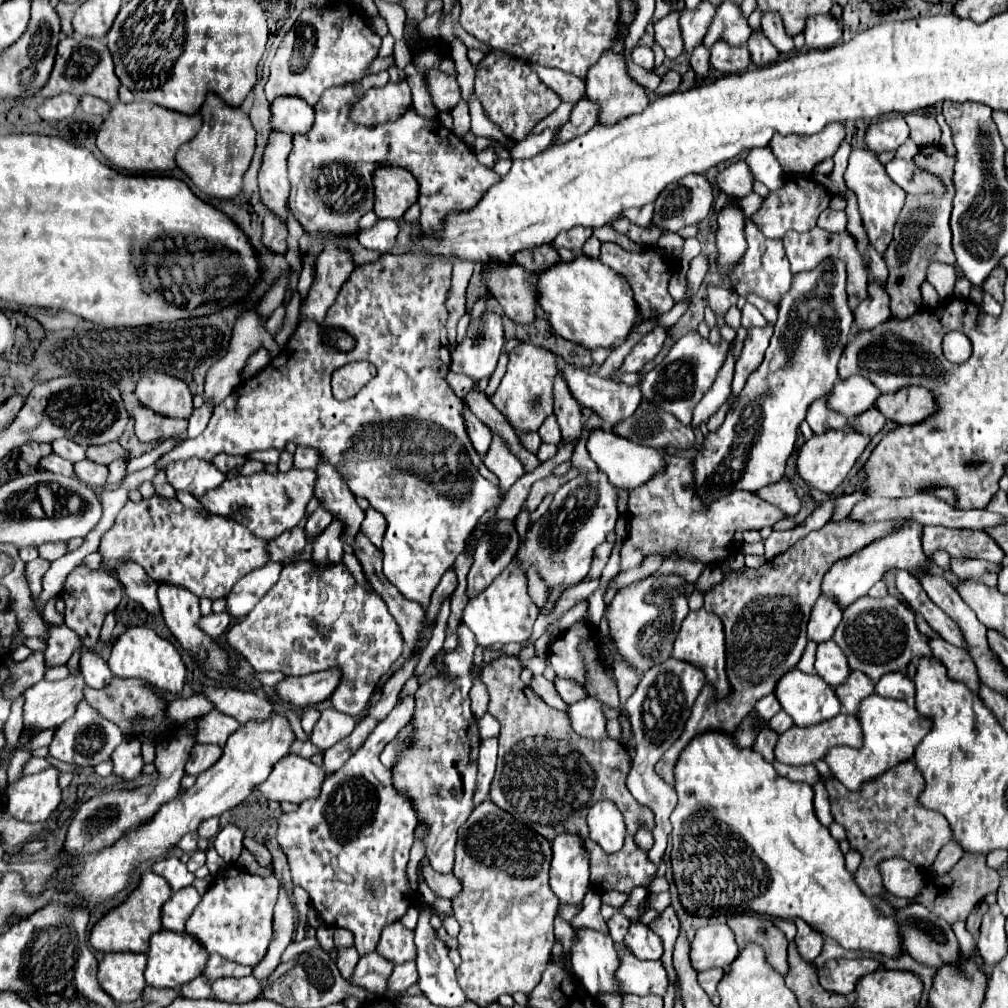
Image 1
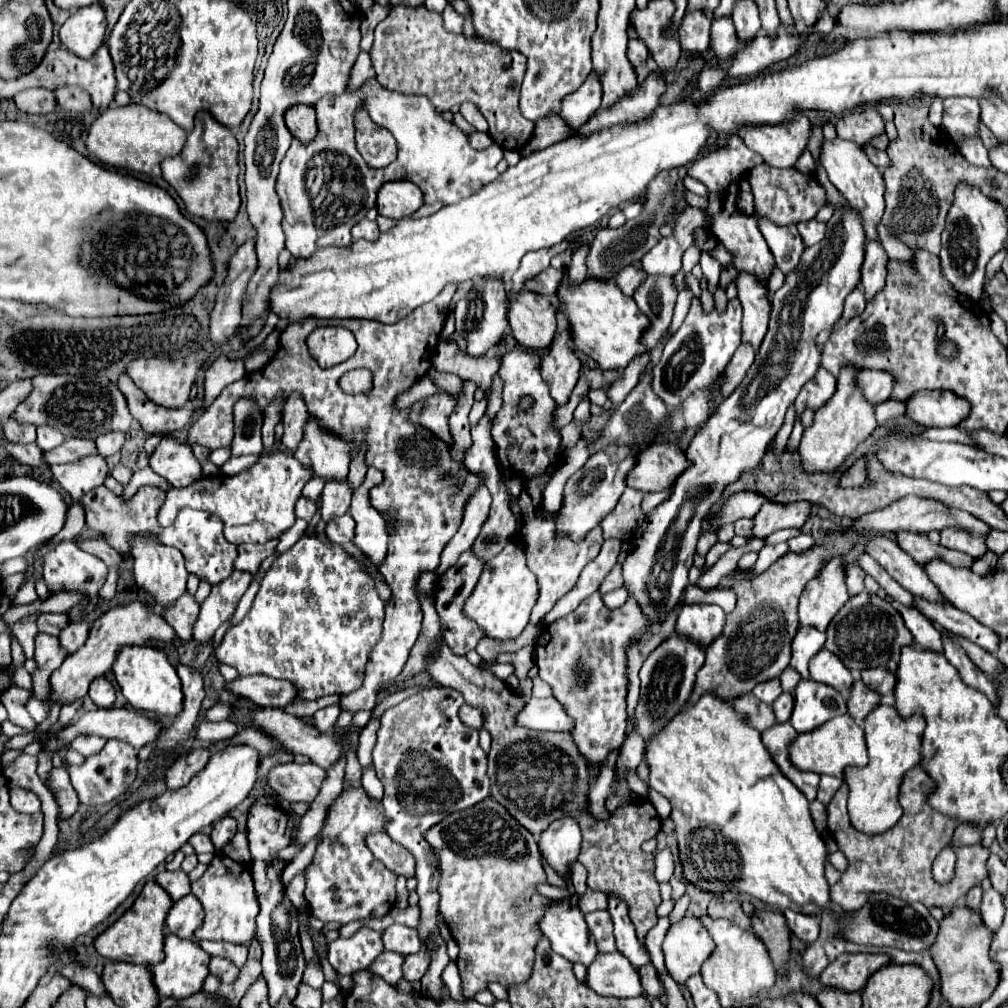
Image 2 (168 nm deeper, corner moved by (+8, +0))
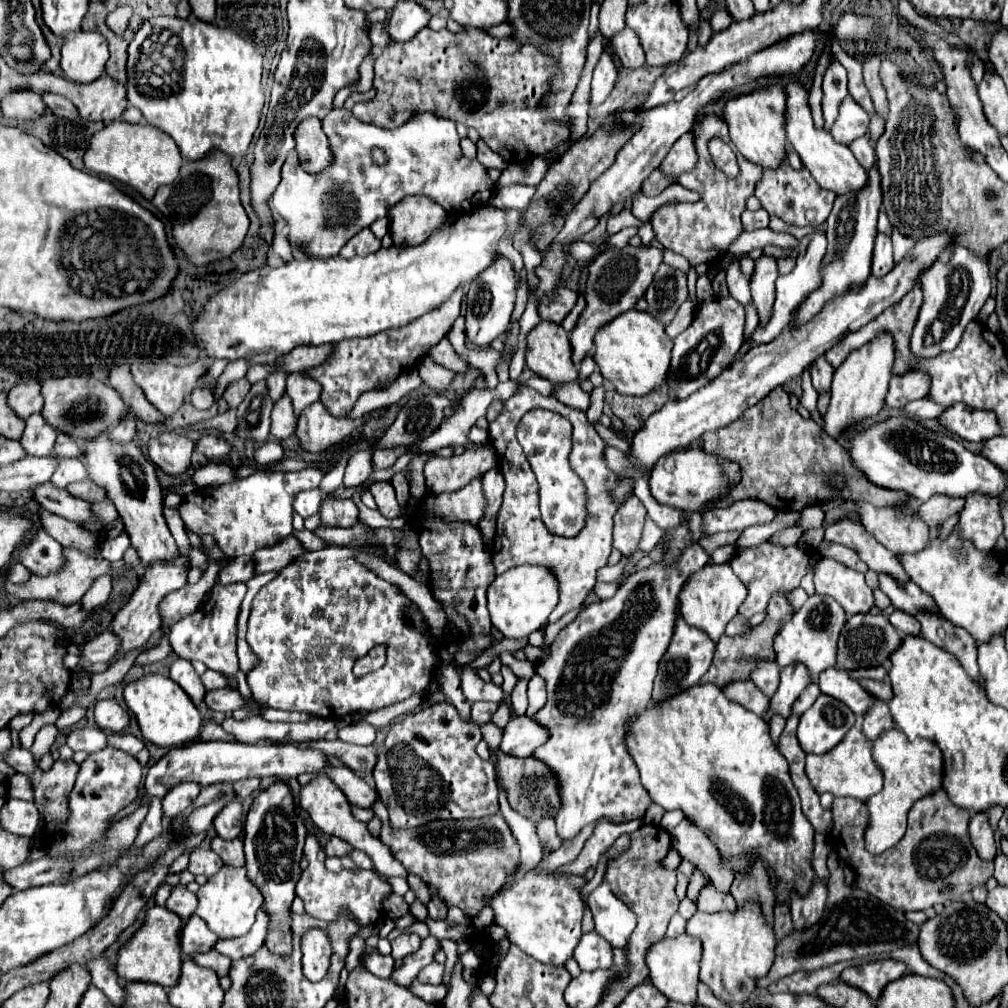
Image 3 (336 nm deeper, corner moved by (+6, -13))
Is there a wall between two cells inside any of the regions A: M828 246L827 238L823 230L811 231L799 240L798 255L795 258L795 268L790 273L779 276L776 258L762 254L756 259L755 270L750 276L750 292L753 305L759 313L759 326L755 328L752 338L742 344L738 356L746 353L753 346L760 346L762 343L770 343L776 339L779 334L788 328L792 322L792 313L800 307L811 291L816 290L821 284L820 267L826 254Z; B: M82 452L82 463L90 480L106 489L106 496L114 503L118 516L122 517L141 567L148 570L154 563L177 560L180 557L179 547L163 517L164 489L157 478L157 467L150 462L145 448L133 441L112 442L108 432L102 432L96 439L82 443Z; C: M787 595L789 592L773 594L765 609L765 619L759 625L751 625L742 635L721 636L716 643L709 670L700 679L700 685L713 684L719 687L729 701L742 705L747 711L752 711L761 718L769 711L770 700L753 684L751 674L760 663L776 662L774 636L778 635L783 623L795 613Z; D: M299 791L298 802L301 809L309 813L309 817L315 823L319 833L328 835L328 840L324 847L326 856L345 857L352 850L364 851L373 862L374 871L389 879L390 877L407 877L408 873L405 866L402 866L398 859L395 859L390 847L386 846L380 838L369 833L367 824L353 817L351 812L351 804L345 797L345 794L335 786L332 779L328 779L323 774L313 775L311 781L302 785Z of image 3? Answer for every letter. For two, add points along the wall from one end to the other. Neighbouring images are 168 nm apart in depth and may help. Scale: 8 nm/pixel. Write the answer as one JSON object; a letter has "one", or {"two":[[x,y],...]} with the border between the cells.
{"A":{"two":[[778,275],[775,280],[775,297],[769,320],[760,325]]},"B":"one","C":{"two":[[751,680],[735,680],[722,690]]},"D":{"two":[[328,836],[333,834],[339,836],[352,849]]}}

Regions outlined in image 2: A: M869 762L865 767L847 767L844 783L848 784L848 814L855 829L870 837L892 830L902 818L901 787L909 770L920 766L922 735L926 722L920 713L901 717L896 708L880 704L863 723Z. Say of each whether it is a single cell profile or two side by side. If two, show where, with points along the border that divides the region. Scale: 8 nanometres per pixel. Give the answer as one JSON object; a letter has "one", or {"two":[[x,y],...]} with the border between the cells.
{"A":"one"}

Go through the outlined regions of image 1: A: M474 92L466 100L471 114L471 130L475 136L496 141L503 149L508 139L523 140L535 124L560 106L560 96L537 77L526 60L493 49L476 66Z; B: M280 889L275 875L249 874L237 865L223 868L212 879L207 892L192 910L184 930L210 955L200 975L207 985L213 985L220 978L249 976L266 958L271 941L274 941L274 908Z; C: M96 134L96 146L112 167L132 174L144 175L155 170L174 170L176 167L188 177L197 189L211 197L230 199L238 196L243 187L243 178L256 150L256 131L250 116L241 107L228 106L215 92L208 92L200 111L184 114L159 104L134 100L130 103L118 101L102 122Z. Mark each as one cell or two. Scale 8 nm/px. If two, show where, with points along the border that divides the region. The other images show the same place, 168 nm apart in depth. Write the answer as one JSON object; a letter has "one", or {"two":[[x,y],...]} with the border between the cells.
{"A":{"two":[[474,91],[485,115],[508,138]]},"B":{"two":[[210,955],[217,954],[235,964],[248,965],[254,968]]},"C":{"two":[[200,111],[202,118],[201,126],[196,134],[177,150],[175,154],[176,166]]}}

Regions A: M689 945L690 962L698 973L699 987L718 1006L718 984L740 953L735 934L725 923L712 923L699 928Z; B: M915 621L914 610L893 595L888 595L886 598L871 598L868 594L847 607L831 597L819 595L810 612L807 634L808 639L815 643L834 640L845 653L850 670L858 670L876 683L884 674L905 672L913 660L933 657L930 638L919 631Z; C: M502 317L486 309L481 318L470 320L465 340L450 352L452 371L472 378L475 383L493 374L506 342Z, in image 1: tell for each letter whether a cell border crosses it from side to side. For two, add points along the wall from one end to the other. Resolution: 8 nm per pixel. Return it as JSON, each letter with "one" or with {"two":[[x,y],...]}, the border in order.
{"A":{"two":[[726,969],[719,966],[710,967],[698,973]]},"B":{"two":[[845,607],[842,617],[832,633],[832,638]]},"C":"one"}

